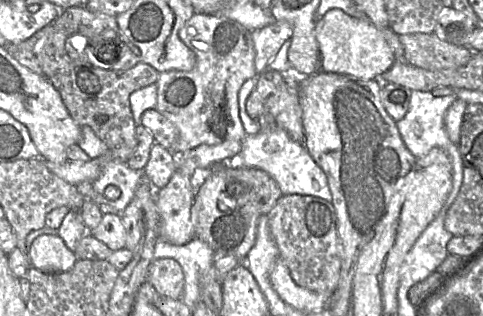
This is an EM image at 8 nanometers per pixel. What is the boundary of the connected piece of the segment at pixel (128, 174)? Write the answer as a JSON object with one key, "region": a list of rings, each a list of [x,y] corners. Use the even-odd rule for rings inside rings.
{"region":[[[109,160],[103,165],[99,177],[91,182],[91,185],[94,192],[102,195],[107,186],[117,186],[121,191],[120,197],[116,200],[105,199],[107,205],[122,212],[134,198],[135,190],[141,181],[142,171],[133,170],[126,163]]]}

